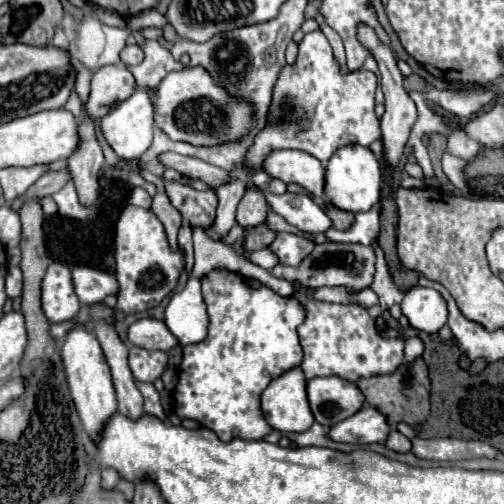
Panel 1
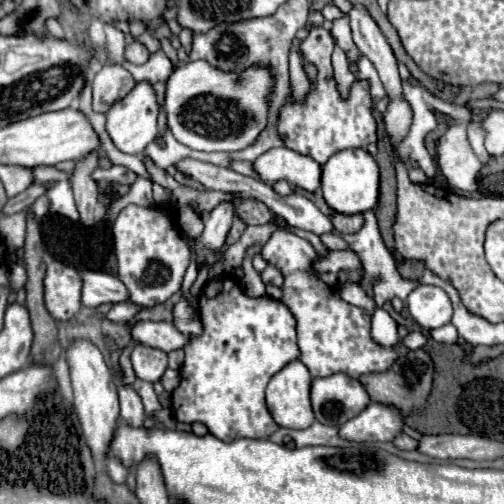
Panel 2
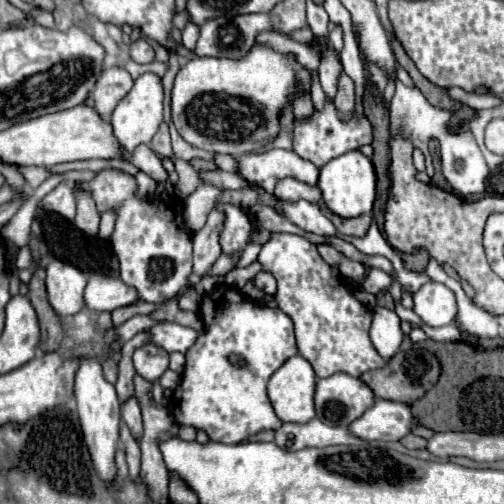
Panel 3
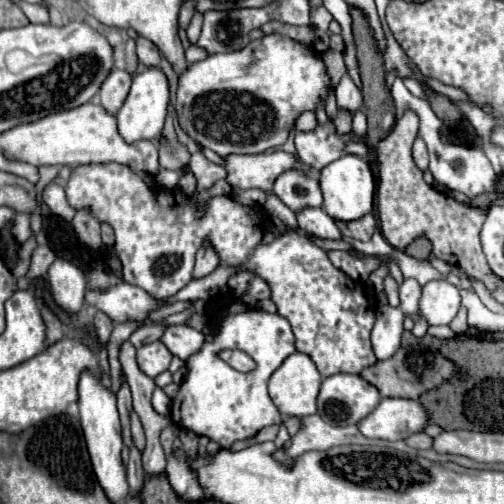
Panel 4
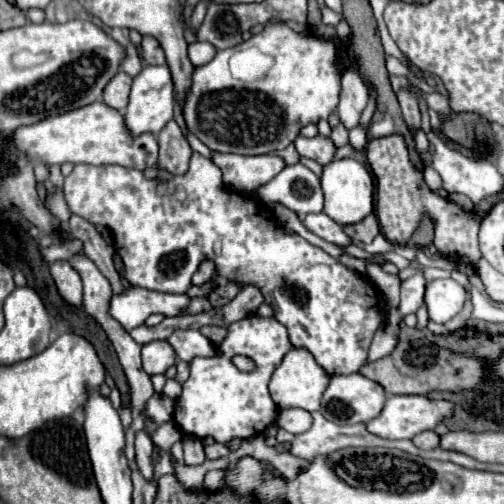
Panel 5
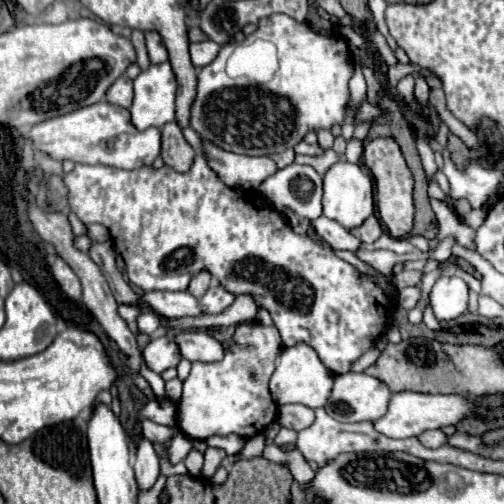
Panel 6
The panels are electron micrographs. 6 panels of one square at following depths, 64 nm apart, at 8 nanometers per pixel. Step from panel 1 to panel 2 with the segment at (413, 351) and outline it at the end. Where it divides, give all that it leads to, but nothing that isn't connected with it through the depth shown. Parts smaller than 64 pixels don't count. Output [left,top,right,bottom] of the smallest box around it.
[404,332,426,350]

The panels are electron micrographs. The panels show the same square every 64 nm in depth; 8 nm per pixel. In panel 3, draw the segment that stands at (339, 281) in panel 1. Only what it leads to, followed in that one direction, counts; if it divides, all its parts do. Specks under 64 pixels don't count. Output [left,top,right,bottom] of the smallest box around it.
[254,272,276,296]

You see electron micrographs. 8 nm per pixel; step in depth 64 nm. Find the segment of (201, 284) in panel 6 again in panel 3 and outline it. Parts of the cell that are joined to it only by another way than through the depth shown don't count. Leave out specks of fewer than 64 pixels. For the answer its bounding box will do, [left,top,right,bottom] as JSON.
[194,210,224,278]

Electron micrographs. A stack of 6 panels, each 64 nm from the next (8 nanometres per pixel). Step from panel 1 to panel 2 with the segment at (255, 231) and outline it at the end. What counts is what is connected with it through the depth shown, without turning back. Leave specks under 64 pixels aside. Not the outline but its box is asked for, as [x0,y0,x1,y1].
[242,244,266,296]

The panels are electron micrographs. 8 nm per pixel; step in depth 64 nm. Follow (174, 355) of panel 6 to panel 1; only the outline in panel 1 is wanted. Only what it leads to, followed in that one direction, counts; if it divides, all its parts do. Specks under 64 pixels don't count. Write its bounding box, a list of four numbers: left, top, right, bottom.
[128,346,168,382]

